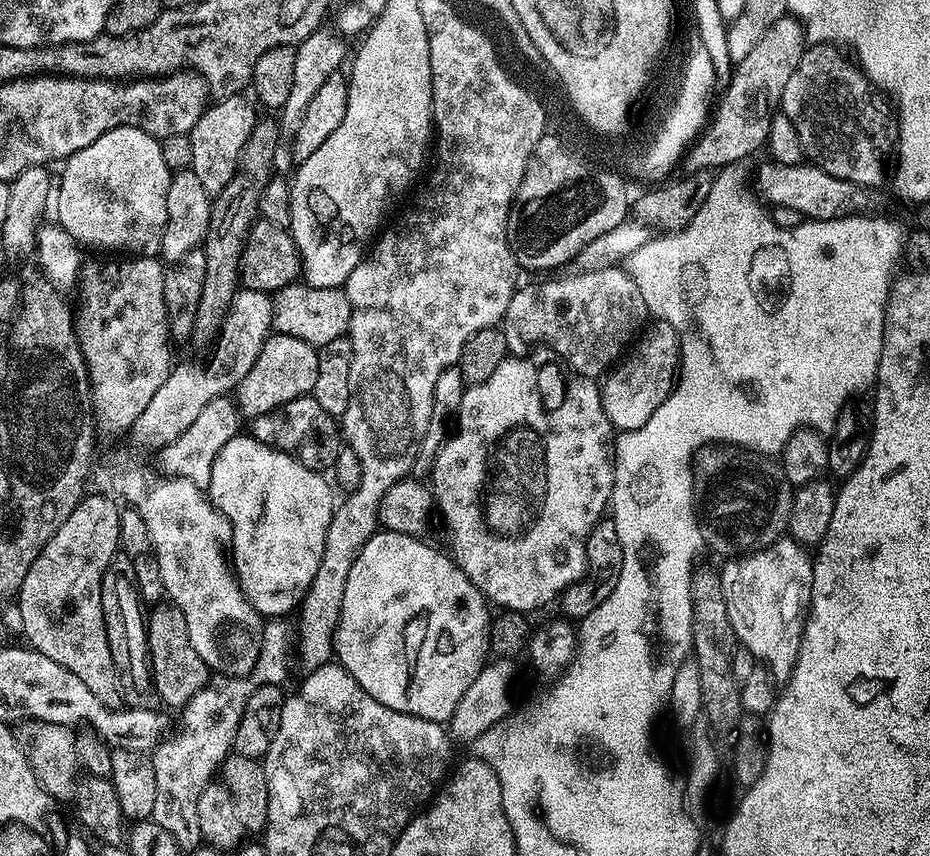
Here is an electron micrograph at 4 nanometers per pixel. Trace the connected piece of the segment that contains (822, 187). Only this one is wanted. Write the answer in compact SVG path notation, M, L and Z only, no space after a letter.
M767 162L756 172L756 188L759 199L765 205L790 207L809 220L839 221L839 216L847 212L855 213L866 196L865 189L859 184L851 184L842 178L834 178L834 174L826 174L817 164L801 162L799 164L777 164Z

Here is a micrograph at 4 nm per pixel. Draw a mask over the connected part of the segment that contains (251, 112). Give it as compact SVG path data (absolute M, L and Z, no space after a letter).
M243 94L226 96L209 103L202 118L194 122L192 131L188 133L190 147L194 154L191 170L198 174L202 187L209 196L215 198L222 190L226 190L226 182L234 178L234 170L238 166L238 154L242 154L242 146L250 130L254 130L258 119L257 105L246 102Z

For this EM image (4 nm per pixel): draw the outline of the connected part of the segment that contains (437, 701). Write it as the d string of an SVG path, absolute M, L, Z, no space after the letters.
M377 530L358 550L346 578L342 610L332 639L335 659L382 706L418 718L448 722L470 682L486 666L489 605L484 595L466 578L447 551L431 548L420 536Z

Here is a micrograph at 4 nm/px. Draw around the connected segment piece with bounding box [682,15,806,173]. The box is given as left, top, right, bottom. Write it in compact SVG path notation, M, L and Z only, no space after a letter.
M789 15L778 18L778 22L774 22L766 34L762 34L754 50L750 50L746 58L735 61L732 77L723 89L724 97L720 105L715 105L700 135L684 154L683 171L724 170L732 166L728 164L736 164L754 155L759 148L761 151L767 145L769 122L779 105L782 90L786 90L786 82L790 82L790 74L794 74L805 51L806 41L799 21Z

